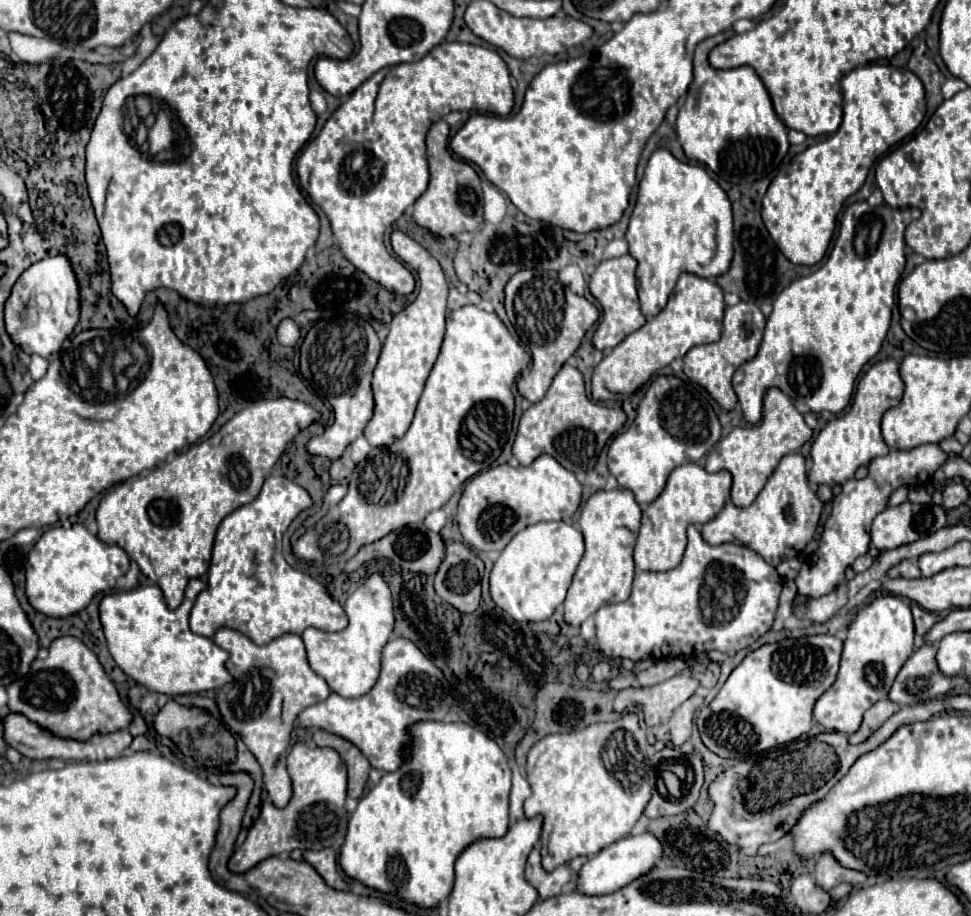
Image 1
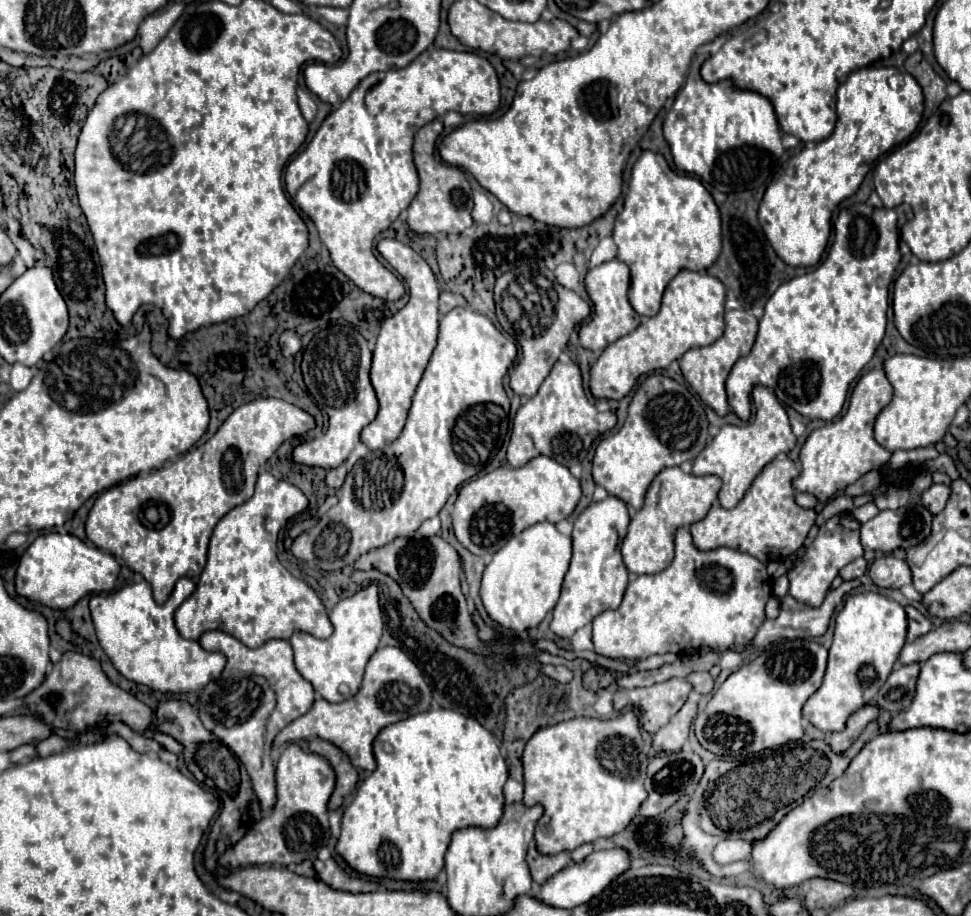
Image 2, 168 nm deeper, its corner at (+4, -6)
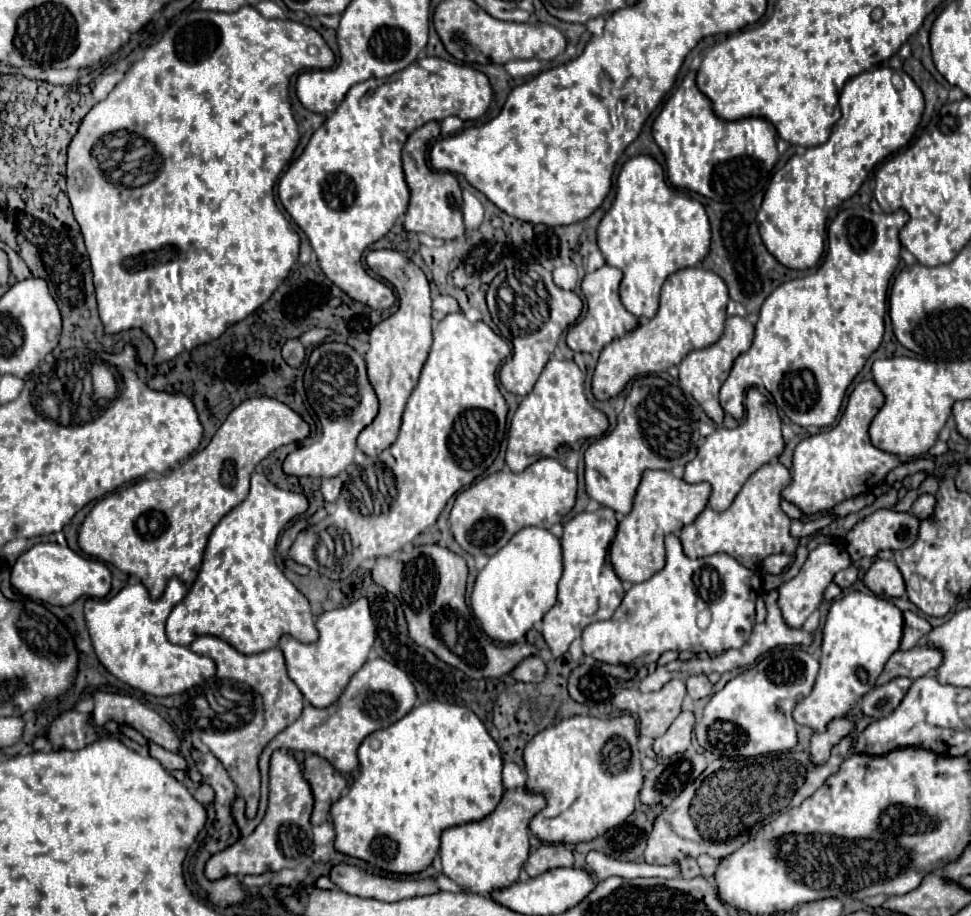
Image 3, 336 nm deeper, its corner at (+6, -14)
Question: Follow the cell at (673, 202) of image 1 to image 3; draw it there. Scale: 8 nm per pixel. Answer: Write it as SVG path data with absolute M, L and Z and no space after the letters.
M652 156L630 158L620 170L616 186L616 200L598 224L598 246L606 264L624 272L620 282L624 308L638 318L654 318L666 276L678 268L698 266L710 252L710 222L696 198L666 182L662 166Z

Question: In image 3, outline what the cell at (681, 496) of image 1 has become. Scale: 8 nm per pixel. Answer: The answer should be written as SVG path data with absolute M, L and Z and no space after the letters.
M646 470L634 496L634 508L618 524L616 538L610 546L610 564L616 576L628 582L644 582L654 576L654 572L660 572L666 564L664 538L670 532L678 532L686 524L692 524L708 506L708 498L710 484L706 482L688 484L676 478L672 472Z

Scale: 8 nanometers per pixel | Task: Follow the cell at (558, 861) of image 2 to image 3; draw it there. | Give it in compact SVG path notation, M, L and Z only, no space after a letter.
M542 844L536 852L530 854L524 870L528 872L530 878L536 878L546 870L560 868L560 866L572 866L572 864L574 864L572 852L564 844Z

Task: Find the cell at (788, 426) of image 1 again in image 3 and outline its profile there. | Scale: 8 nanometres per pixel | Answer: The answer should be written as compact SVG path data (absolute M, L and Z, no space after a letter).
M750 388L746 394L746 418L738 428L718 428L708 438L704 438L704 444L698 448L698 454L692 462L686 464L684 480L694 482L710 482L712 494L708 500L708 506L722 512L732 502L734 496L738 496L742 484L764 464L768 464L772 458L778 458L784 450L784 438L782 438L782 422L778 416L776 406L760 394L756 388Z

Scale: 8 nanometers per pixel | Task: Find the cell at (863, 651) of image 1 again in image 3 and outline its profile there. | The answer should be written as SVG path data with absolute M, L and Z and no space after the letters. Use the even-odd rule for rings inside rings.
M850 592L832 602L824 624L820 672L814 690L794 708L794 720L816 732L824 732L830 720L846 716L876 686L888 658L900 648L902 630L902 612L892 602L874 594ZM858 670L866 670L866 684L858 680Z

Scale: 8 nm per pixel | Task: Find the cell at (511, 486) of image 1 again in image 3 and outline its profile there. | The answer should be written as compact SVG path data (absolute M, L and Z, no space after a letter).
M542 458L524 472L496 472L474 482L456 496L450 512L454 540L472 556L494 556L508 540L526 526L552 528L574 508L576 474L554 458Z

